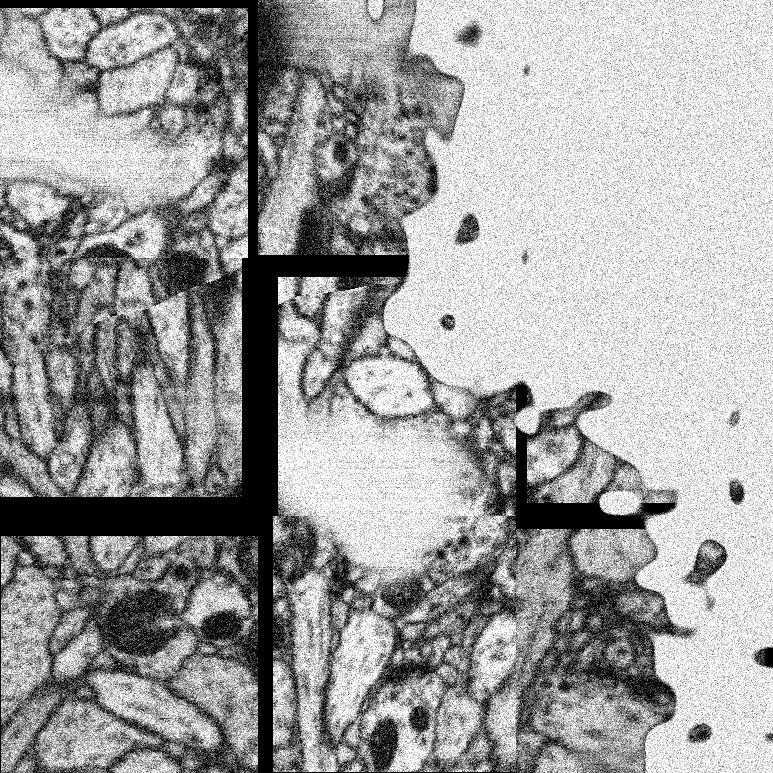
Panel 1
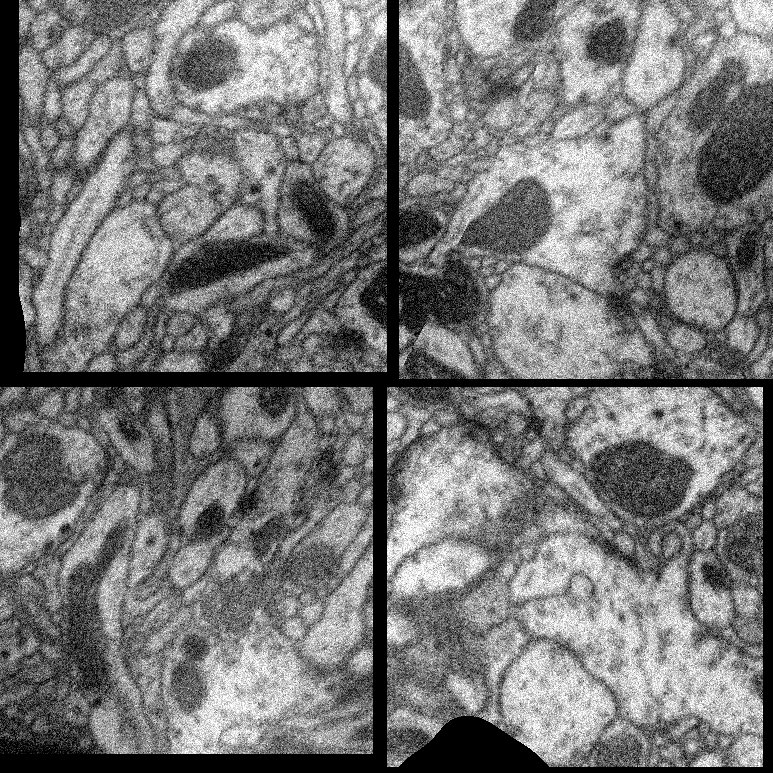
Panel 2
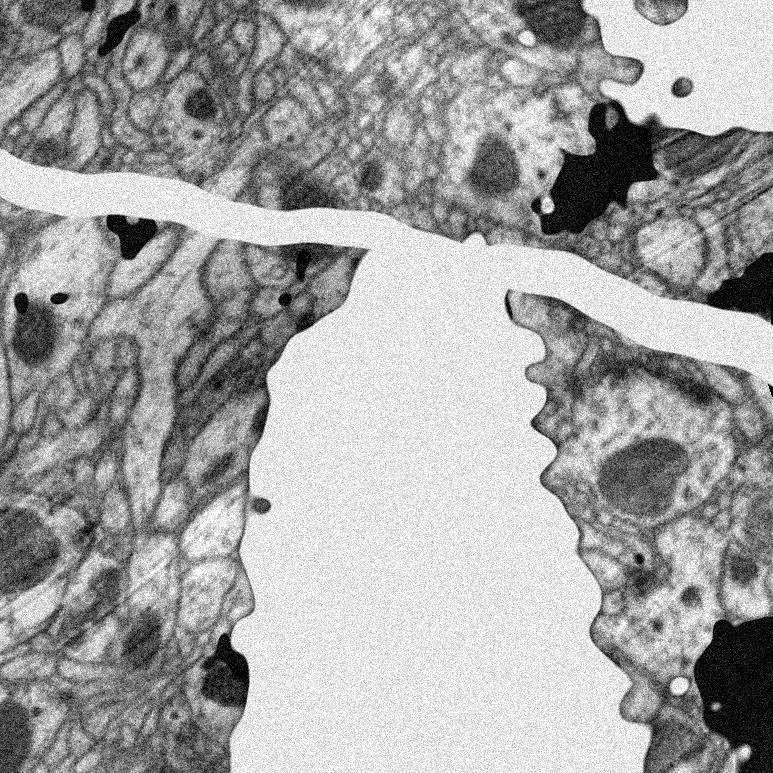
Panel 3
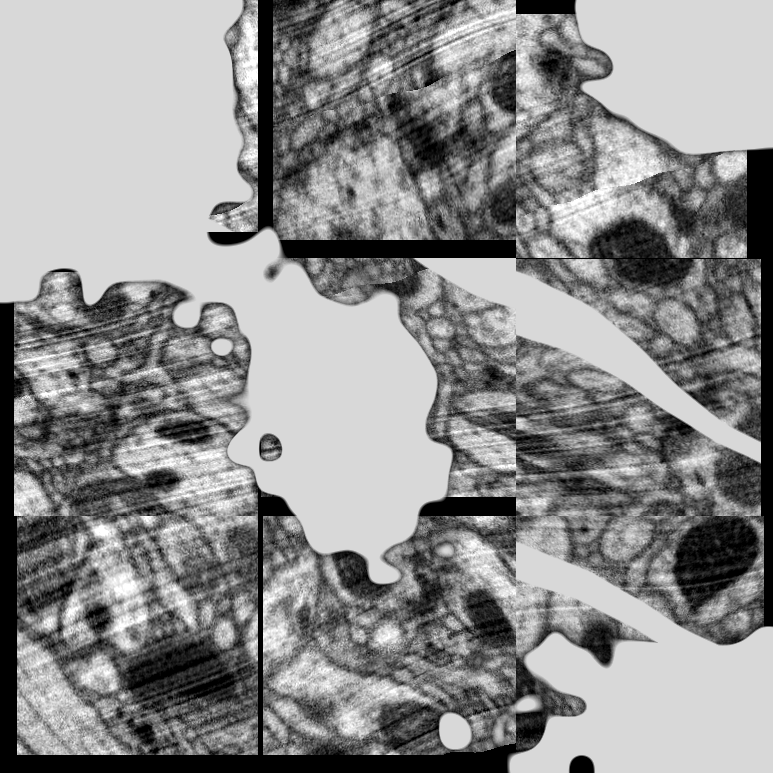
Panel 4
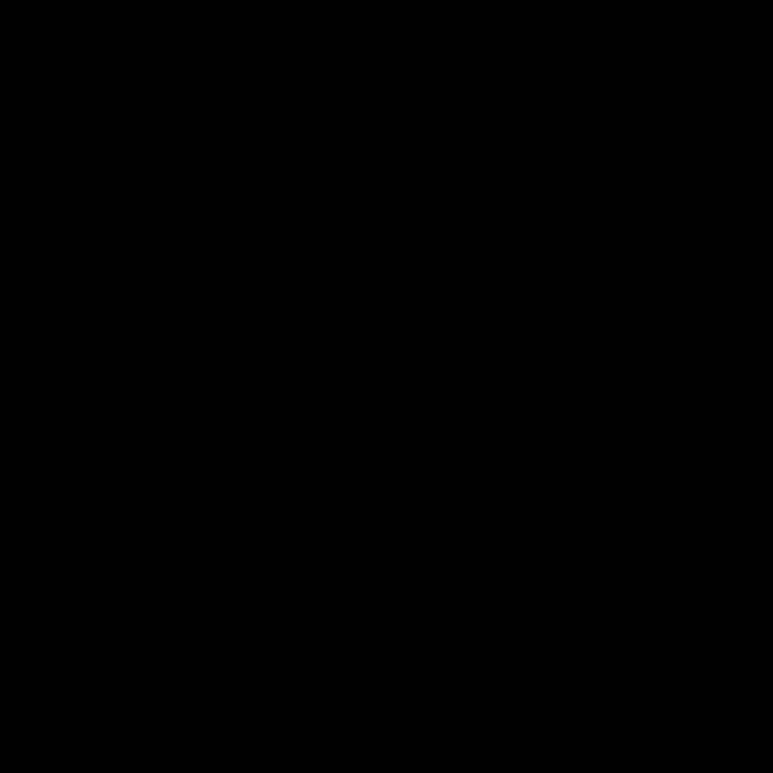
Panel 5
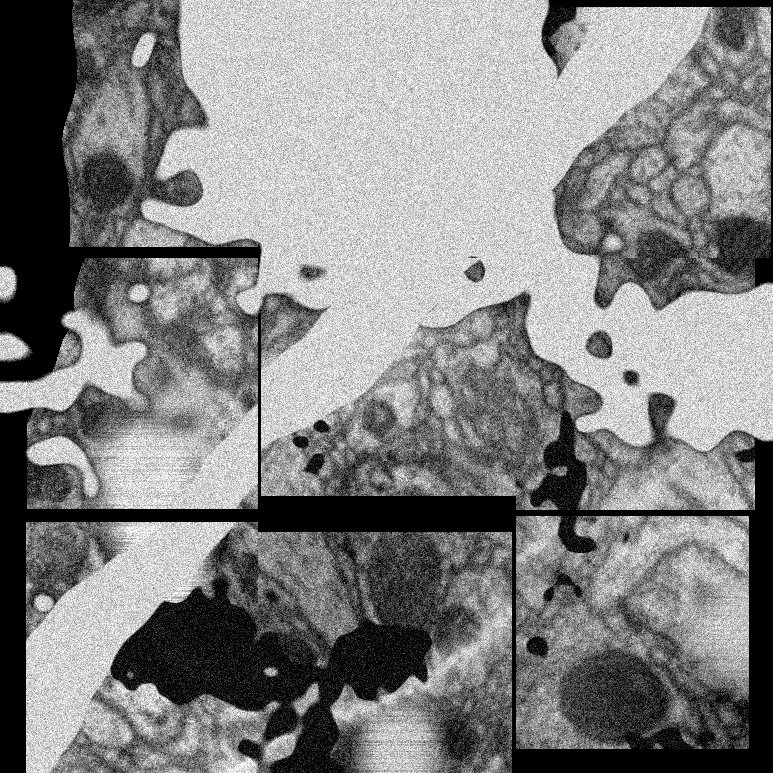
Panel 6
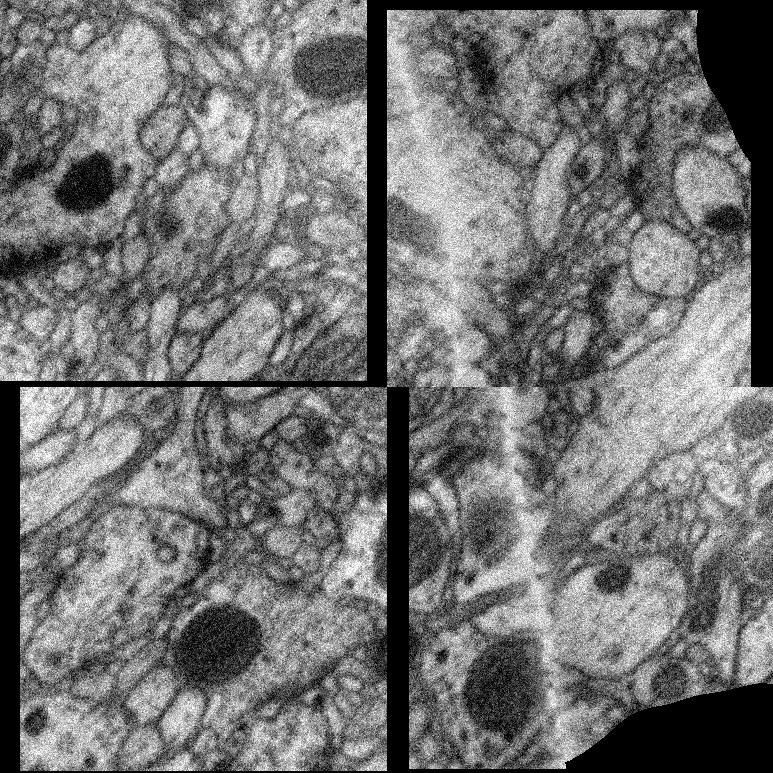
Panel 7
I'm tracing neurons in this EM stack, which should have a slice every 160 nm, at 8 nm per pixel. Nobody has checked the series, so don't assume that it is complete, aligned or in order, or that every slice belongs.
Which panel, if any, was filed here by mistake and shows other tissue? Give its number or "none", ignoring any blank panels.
1

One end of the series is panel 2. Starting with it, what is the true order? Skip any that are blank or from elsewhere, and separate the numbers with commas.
2, 3, 4, 6, 7

